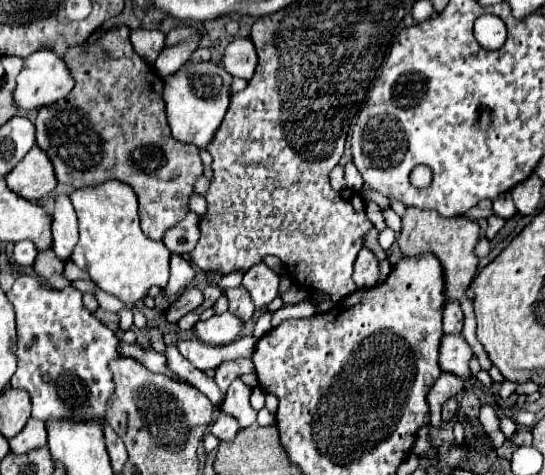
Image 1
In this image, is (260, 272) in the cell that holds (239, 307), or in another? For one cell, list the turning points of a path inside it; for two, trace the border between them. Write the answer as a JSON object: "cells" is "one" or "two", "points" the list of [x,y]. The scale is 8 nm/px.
{"cells":"two","points":[[242,285],[249,292],[250,298],[252,299],[252,302],[254,303],[255,309],[257,311]]}

